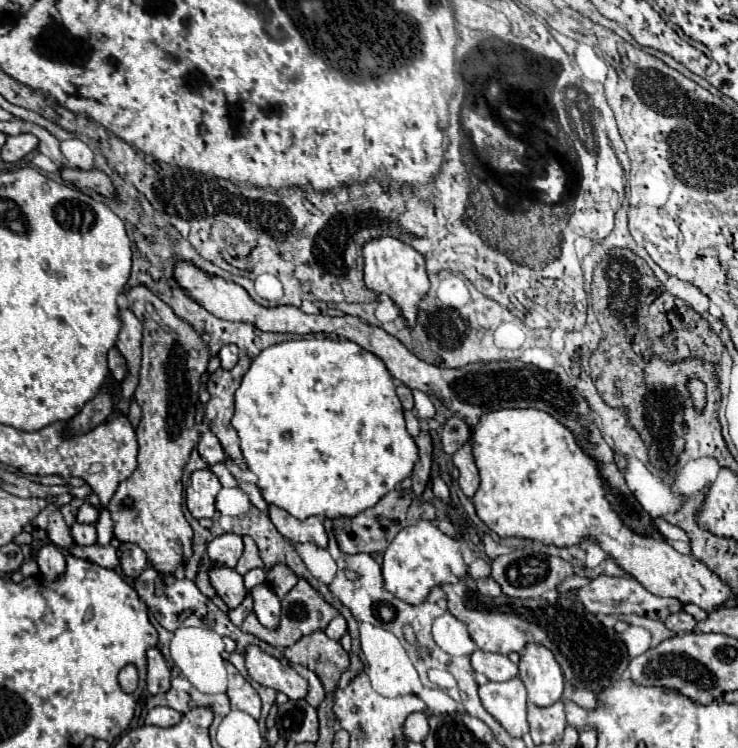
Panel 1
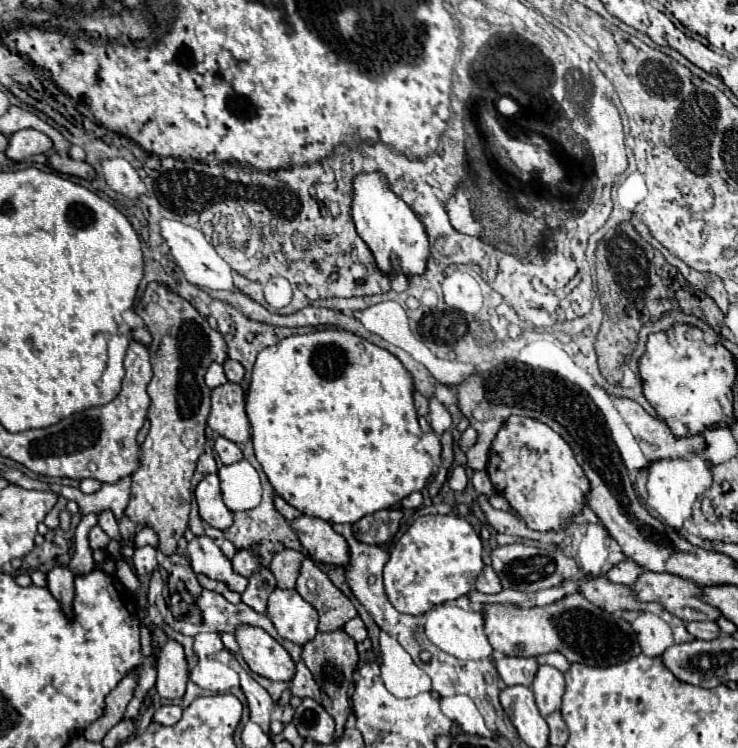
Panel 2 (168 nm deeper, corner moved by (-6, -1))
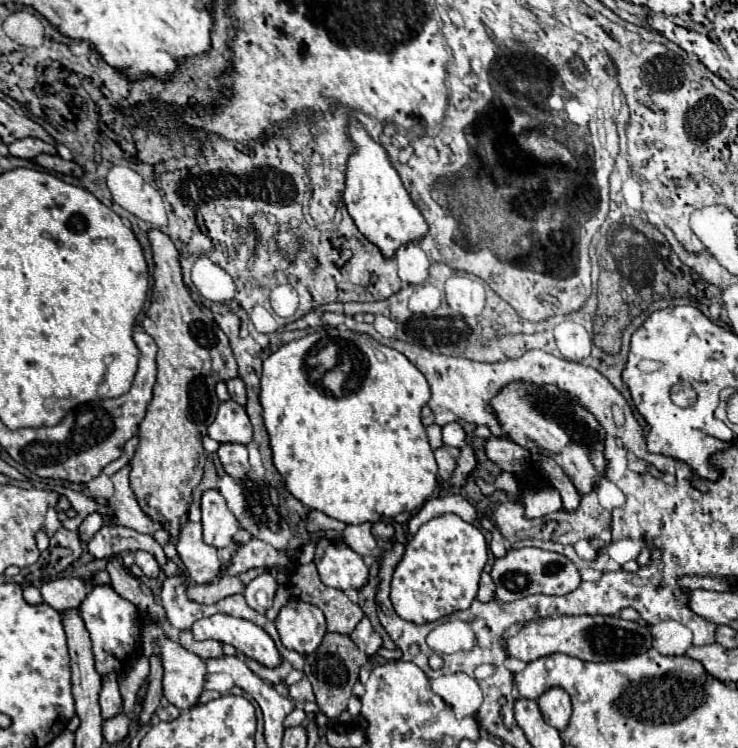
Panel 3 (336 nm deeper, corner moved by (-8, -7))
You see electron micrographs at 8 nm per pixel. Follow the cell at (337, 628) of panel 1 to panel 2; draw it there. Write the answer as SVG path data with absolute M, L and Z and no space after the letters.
M353 617L351 621L347 621L345 627L343 627L343 631L349 637L353 637L357 643L361 643L361 641L367 639L367 629L365 629L365 625L363 625L363 621L359 617Z

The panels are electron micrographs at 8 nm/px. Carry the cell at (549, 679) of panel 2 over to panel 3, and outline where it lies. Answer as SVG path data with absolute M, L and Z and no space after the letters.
M553 687L549 691L545 691L541 697L539 697L539 709L545 717L545 721L563 731L567 725L569 725L569 719L571 719L571 699L569 695L559 689L559 687Z

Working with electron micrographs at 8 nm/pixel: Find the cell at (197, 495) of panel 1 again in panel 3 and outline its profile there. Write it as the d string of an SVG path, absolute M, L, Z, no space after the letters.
M209 489L201 497L203 511L203 541L215 549L225 549L233 545L233 537L239 531L239 521L229 511L225 499L217 489Z

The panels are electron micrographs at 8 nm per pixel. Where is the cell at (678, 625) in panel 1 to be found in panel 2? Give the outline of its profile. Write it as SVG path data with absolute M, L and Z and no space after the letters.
M691 621L687 625L687 631L695 637L695 639L715 639L719 635L719 627L717 623L709 623L709 621Z

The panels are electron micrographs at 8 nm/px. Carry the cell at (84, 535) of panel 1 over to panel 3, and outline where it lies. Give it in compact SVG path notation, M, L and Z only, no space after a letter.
M103 525L95 533L95 537L89 541L89 553L97 559L107 559L111 555L119 555L123 551L137 551L137 549L149 551L159 561L159 565L167 577L179 573L179 567L165 557L163 547L151 535L137 533L135 529L121 527L121 525L117 525L117 527Z

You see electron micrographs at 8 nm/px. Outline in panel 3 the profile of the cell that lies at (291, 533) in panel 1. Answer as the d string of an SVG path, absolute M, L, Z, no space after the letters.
M321 539L315 549L315 565L319 569L319 577L327 587L347 591L347 589L363 589L369 579L369 567L363 557L355 553L345 543L329 543Z

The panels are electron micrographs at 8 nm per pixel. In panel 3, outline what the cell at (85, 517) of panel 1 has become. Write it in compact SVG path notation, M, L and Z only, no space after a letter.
M91 513L79 525L79 537L93 537L101 527L103 527L103 515L101 513Z

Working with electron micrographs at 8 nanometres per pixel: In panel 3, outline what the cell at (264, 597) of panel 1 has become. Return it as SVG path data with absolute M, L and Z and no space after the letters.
M291 599L275 619L281 643L301 655L313 653L325 635L323 613L305 601Z

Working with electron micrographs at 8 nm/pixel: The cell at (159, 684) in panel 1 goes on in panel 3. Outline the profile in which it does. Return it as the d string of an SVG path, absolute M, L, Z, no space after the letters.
M151 619L143 621L141 655L145 655L145 657L157 655L161 659L161 663L163 663L163 697L171 705L175 705L177 709L191 709L199 701L199 695L205 689L205 677L207 677L205 661L199 655L195 655L195 653L187 651L185 647L181 647L179 643L171 641L163 633L163 627L161 627L159 621L151 621Z

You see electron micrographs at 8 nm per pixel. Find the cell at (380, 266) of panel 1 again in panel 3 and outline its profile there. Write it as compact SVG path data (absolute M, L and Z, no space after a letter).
M355 117L347 119L347 135L355 147L355 151L347 159L347 181L343 193L347 211L359 231L371 243L375 243L385 257L391 257L401 245L421 239L427 233L427 223L411 201L409 193L405 191L401 177L395 171L385 147L373 141Z

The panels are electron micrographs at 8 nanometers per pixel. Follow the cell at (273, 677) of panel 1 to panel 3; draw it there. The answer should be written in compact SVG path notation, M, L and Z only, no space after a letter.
M215 613L211 617L203 617L191 627L193 637L197 641L215 639L219 643L233 645L239 653L263 663L265 667L279 665L279 651L273 639L255 623L247 619L239 619L225 613Z

